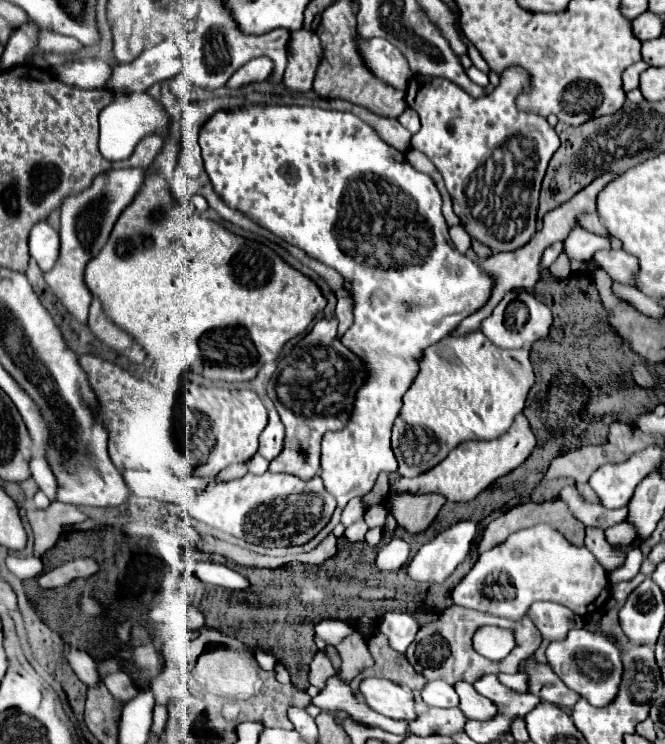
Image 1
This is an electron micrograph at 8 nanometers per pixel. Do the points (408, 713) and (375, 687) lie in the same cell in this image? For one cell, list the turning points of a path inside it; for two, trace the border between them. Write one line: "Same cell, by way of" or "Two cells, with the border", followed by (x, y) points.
Same cell, by way of (408, 711)

